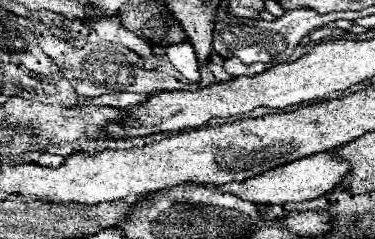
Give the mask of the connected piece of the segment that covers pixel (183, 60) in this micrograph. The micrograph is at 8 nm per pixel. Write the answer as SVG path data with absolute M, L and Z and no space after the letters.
M187 42L167 46L165 56L169 58L169 62L171 62L189 82L199 82L199 78L201 78L201 74L199 74L199 62L197 62L195 50L193 50Z

